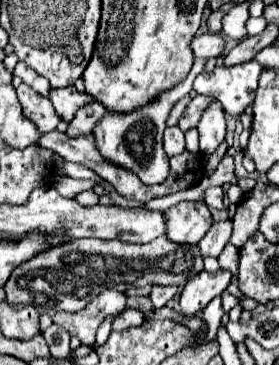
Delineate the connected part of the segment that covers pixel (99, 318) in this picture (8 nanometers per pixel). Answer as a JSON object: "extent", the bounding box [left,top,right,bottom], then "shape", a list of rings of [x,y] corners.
{"extent":[53,290,127,345],"shape":[[[103,290],[79,312],[57,312],[53,322],[65,328],[71,336],[77,336],[83,345],[95,343],[96,332],[107,316],[119,314],[119,306],[127,306],[127,294],[117,290]]]}

